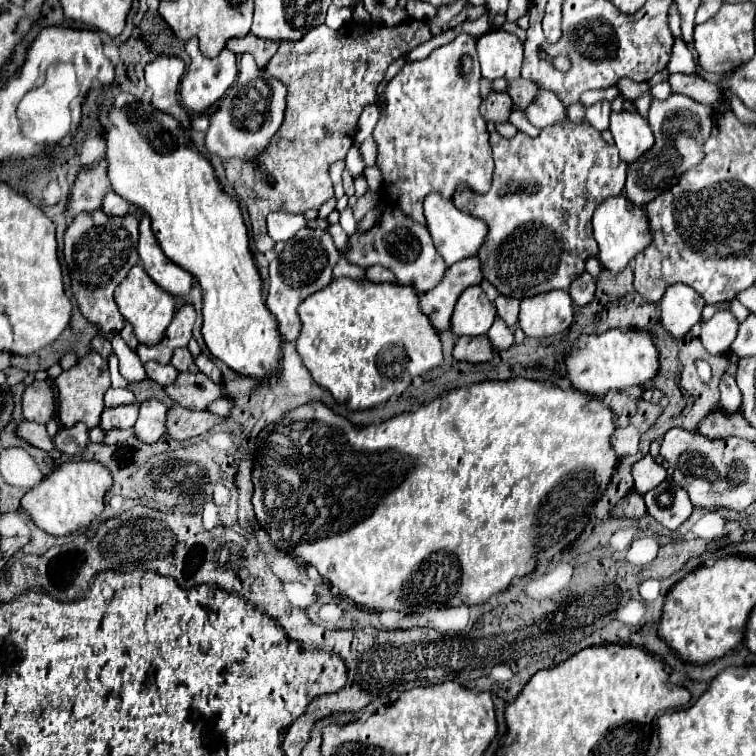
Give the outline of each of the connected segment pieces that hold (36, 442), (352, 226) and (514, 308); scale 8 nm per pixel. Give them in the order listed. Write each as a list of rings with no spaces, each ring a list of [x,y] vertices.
[[[24,421],[20,427],[18,427],[18,435],[32,443],[34,447],[46,451],[46,453],[52,453],[54,451],[54,441],[52,437],[48,435],[46,427],[44,425],[38,425],[38,423],[30,423],[30,421]]]
[[[346,207],[342,213],[340,213],[340,227],[346,231],[346,235],[352,235],[354,231],[356,231],[356,221],[354,221],[354,217],[352,217],[352,209],[350,207]]]
[[[500,295],[498,301],[494,301],[494,305],[498,309],[498,315],[506,321],[508,327],[514,327],[518,323],[518,307],[520,307],[518,299],[510,299],[510,297]]]

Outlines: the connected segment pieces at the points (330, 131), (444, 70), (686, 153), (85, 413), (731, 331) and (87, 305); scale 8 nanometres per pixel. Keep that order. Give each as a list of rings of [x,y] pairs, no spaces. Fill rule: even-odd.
[[[410,19],[398,27],[364,25],[364,29],[358,31],[350,29],[350,25],[338,31],[320,25],[306,33],[302,41],[280,43],[278,53],[272,59],[292,59],[296,81],[292,85],[292,99],[286,103],[284,123],[262,155],[268,173],[274,177],[274,187],[264,183],[264,177],[258,175],[250,161],[236,159],[224,165],[228,183],[248,209],[254,249],[258,253],[268,253],[274,247],[274,241],[266,233],[268,213],[304,213],[308,209],[318,209],[334,195],[328,167],[342,161],[354,145],[360,113],[366,105],[376,101],[376,87],[384,79],[388,65],[396,57],[408,55],[430,37],[428,23]]]
[[[460,33],[452,43],[434,49],[422,61],[410,61],[402,71],[388,81],[382,99],[378,101],[380,119],[374,129],[376,141],[376,165],[382,173],[382,193],[392,195],[392,205],[398,207],[406,217],[426,227],[426,217],[422,213],[422,201],[428,193],[442,193],[442,197],[454,199],[460,185],[468,187],[472,193],[484,195],[492,183],[492,149],[490,133],[486,131],[486,121],[482,119],[478,107],[480,97],[480,65],[476,55],[476,37]]]
[[[670,95],[666,101],[658,101],[658,99],[652,101],[648,123],[654,133],[654,145],[640,161],[628,167],[628,179],[626,179],[624,193],[626,197],[630,197],[630,201],[638,205],[652,201],[654,197],[658,197],[658,193],[664,193],[666,189],[670,189],[670,185],[674,185],[674,181],[682,173],[686,173],[688,169],[698,165],[698,161],[702,161],[704,143],[706,143],[706,137],[710,137],[712,123],[696,117],[696,111],[694,111],[696,105],[698,105],[696,101],[684,95]],[[662,111],[676,111],[676,113],[664,115]]]
[[[88,353],[84,359],[78,361],[76,367],[70,371],[62,371],[56,379],[58,389],[58,419],[62,425],[76,425],[82,421],[88,429],[100,425],[100,415],[104,411],[104,393],[110,387],[110,373],[108,363],[98,353]]]
[[[720,311],[710,321],[702,323],[700,341],[710,355],[724,355],[734,343],[736,331],[738,321],[734,319],[734,315],[730,311]]]
[[[102,211],[78,213],[74,223],[64,235],[64,257],[68,263],[72,291],[78,299],[82,315],[100,327],[100,331],[110,337],[118,335],[124,327],[124,317],[120,315],[116,301],[112,297],[114,289],[128,275],[132,265],[138,265],[138,219],[128,217],[110,217]]]

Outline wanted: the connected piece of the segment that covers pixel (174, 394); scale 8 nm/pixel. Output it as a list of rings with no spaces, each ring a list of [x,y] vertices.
[[[180,373],[178,379],[164,389],[182,407],[194,409],[194,411],[204,411],[216,399],[226,397],[224,387],[210,381],[204,373],[196,373],[196,375]]]

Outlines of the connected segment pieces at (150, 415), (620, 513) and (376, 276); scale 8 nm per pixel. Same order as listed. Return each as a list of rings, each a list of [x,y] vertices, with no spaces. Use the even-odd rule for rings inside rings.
[[[158,399],[144,401],[140,405],[140,415],[136,421],[136,437],[144,443],[156,443],[166,433],[168,407]]]
[[[630,491],[616,507],[614,507],[614,517],[620,519],[642,519],[646,515],[646,505],[644,505],[644,497],[638,495],[636,491]]]
[[[370,267],[370,269],[366,269],[366,279],[368,279],[368,281],[376,281],[376,283],[396,281],[394,275],[388,273],[388,269],[384,269],[384,267]]]

